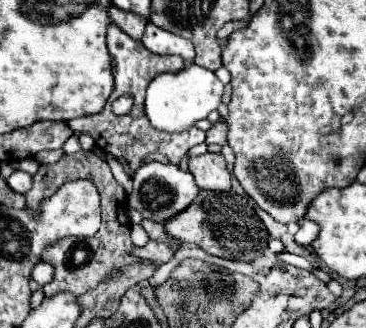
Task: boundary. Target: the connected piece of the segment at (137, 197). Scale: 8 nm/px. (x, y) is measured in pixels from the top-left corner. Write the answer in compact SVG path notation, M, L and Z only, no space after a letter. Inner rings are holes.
M145 162L145 164L141 164L141 168L139 168L139 170L135 172L135 176L133 176L133 192L129 194L127 204L129 204L129 208L135 208L137 212L141 212L143 218L165 224L167 220L171 220L173 216L177 216L179 212L183 212L185 208L189 208L189 204L195 200L197 194L199 194L199 186L195 184L191 172L183 172L179 166L173 166L173 164ZM157 184L165 184L165 186L169 186L171 192L175 192L173 202L169 202L167 206L157 206L157 208L151 206L151 200L159 194L159 192L157 192Z

